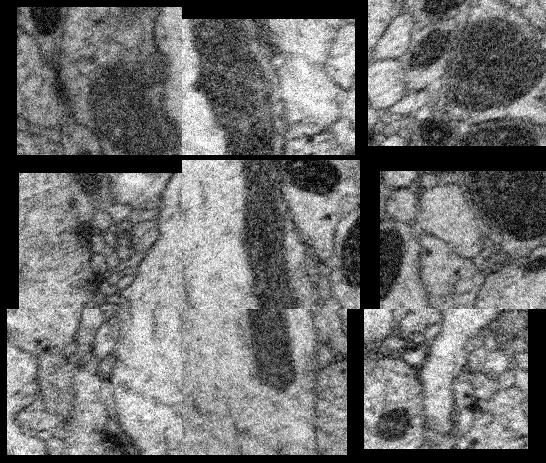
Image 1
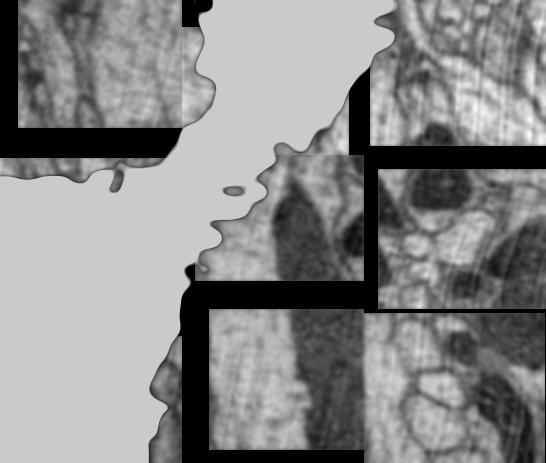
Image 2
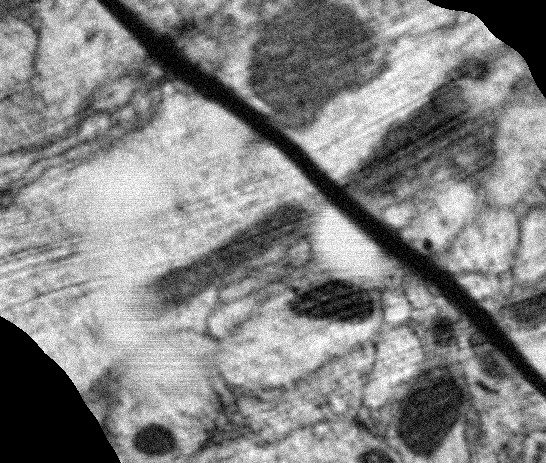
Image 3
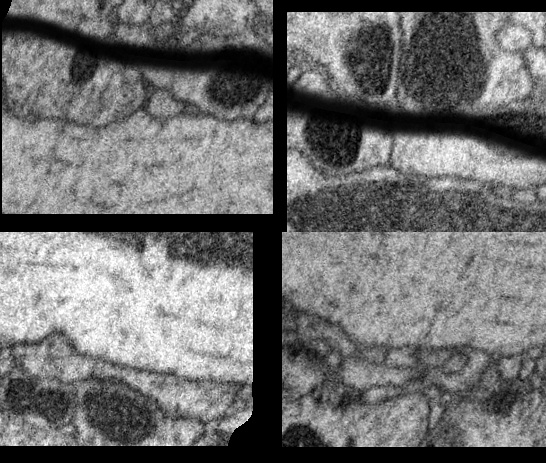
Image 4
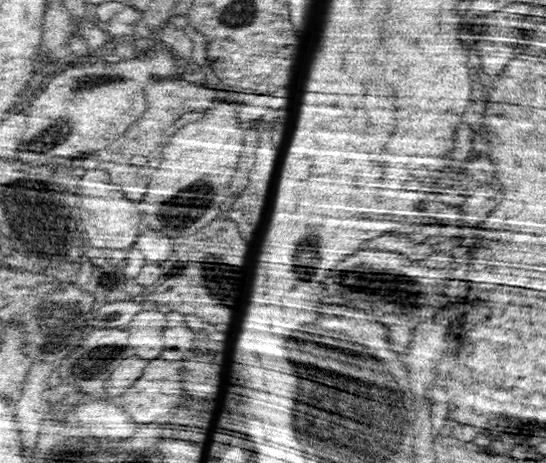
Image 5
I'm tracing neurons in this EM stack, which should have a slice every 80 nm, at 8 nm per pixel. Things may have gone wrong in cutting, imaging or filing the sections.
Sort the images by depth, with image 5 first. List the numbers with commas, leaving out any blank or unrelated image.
5, 3, 1, 2, 4

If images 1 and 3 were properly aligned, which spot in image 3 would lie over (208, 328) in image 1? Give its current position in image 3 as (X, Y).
(156, 240)

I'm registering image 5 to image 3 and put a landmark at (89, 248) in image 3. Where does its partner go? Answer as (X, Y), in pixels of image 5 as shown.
(346, 63)

